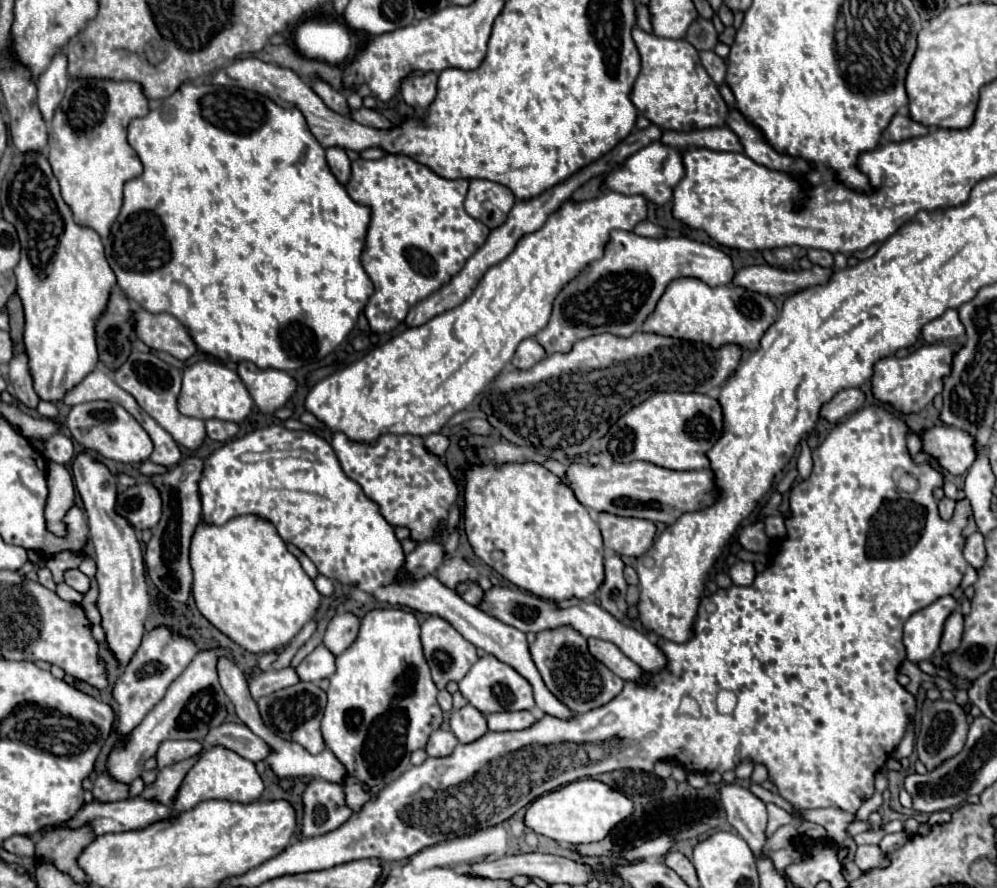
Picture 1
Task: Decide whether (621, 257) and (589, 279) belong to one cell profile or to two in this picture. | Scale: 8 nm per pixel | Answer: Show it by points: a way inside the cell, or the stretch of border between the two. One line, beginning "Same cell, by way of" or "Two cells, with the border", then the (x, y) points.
Same cell, by way of (611, 267)

